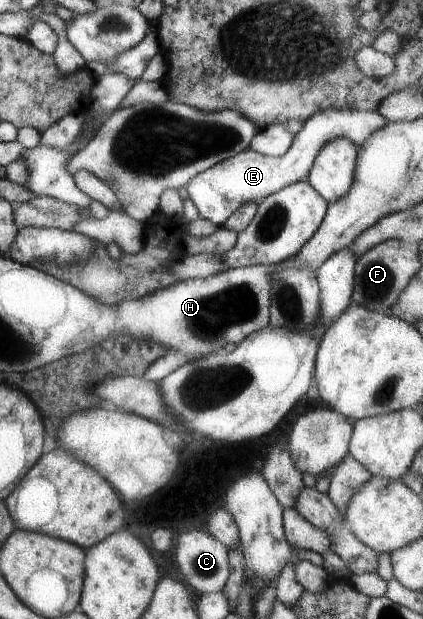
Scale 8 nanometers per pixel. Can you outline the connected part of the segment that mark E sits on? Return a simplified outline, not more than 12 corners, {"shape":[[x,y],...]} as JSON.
{"shape":[[378,111],[316,112],[280,157],[243,151],[186,185],[216,228],[242,204],[307,180],[334,137],[357,146]]}

